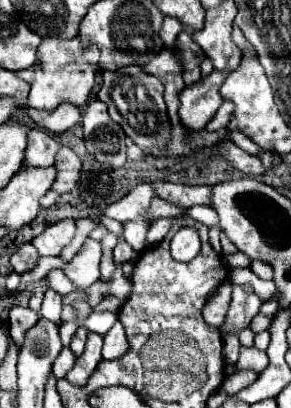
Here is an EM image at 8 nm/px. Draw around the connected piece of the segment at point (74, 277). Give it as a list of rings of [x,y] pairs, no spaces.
[[[87,238],[83,248],[63,268],[65,276],[75,288],[87,288],[100,278],[102,247],[98,241]]]

